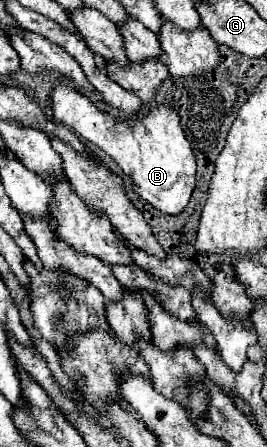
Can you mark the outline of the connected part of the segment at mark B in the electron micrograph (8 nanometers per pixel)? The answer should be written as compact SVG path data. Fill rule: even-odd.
M56 86L52 92L52 102L54 120L106 152L132 180L134 192L144 202L164 214L180 214L188 206L196 184L196 158L180 126L180 118L172 108L160 106L146 118L122 122L116 116L100 112L84 94L68 86Z

